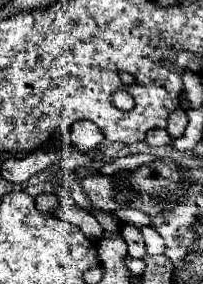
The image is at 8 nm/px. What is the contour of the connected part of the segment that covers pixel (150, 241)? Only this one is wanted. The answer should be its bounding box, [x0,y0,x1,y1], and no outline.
[141,227,165,255]

